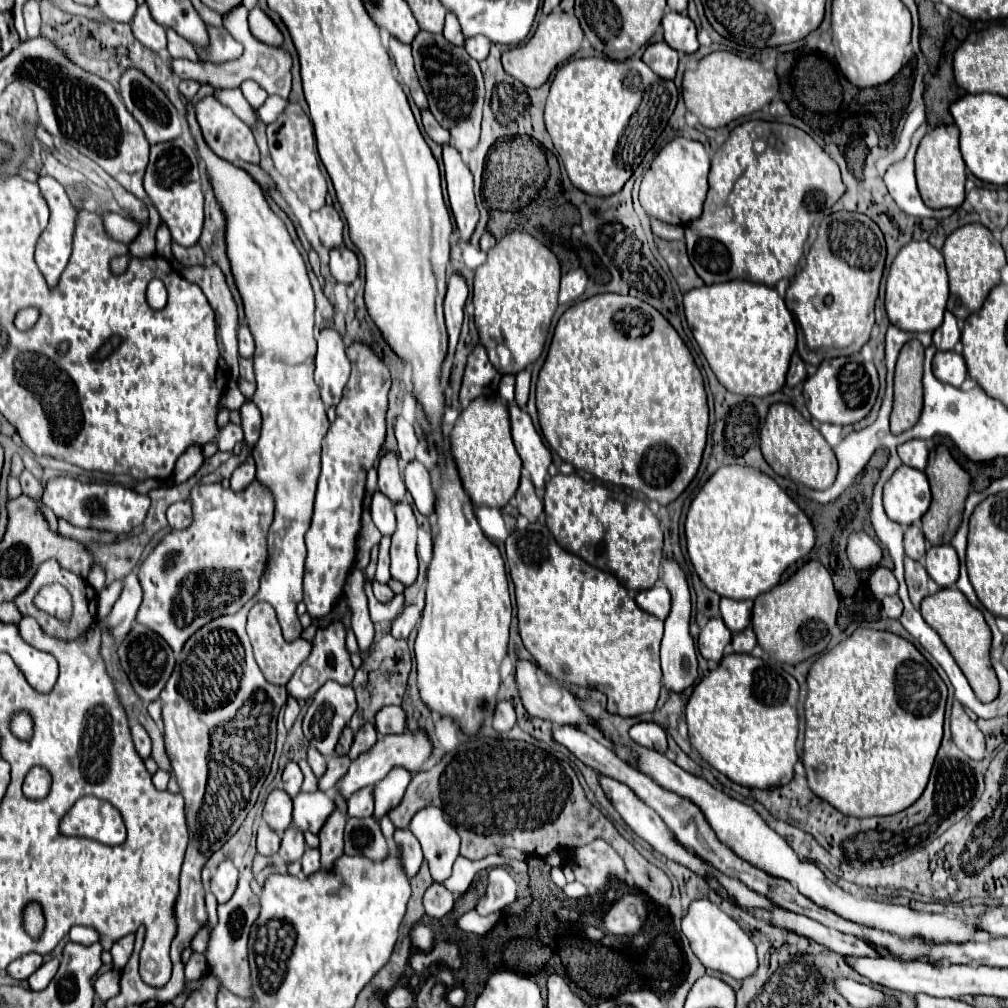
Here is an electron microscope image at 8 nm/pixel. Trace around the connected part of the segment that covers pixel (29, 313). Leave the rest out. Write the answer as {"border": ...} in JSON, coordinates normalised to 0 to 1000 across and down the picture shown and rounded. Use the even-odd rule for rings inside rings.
{"border":[[[36,305],[24,307],[24,309],[20,309],[20,311],[16,313],[16,324],[18,324],[18,326],[22,326],[22,328],[30,326],[30,324],[38,318],[38,313],[40,313],[40,309],[38,309]],[[20,311],[22,311],[22,313],[20,313]]]}

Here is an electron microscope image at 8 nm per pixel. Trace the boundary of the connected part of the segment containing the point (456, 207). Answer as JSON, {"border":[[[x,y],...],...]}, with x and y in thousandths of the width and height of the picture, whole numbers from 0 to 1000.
{"border":[[[440,144],[440,168],[442,168],[442,182],[444,182],[444,199],[456,229],[458,239],[466,239],[476,211],[472,207],[470,197],[470,182],[468,172],[460,164],[456,152],[448,148],[448,144]]]}

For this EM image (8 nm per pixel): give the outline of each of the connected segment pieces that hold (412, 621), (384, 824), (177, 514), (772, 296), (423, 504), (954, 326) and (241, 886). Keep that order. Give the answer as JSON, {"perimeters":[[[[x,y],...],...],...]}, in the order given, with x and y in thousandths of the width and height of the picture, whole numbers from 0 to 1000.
{"perimeters":[[[[403,600],[399,604],[399,608],[389,616],[389,622],[387,622],[389,632],[393,632],[393,634],[405,634],[407,626],[411,624],[415,614],[417,614],[415,602],[413,600]]],[[[385,810],[379,811],[376,816],[377,816],[378,824],[383,831],[386,843],[389,844],[389,842],[393,840],[393,837],[391,836],[390,833],[390,827],[393,821],[391,820],[390,816],[385,812]]],[[[179,497],[173,499],[167,505],[167,519],[171,521],[171,525],[185,525],[190,519],[190,509],[188,509],[188,497]]],[[[744,279],[698,283],[679,293],[679,311],[704,366],[722,388],[738,394],[762,394],[778,384],[784,354],[790,348],[790,320],[768,285]]],[[[407,457],[401,467],[401,479],[403,479],[403,485],[407,487],[407,491],[411,493],[411,499],[413,499],[413,505],[419,509],[419,511],[429,511],[431,509],[431,483],[429,483],[429,477],[427,477],[427,469],[425,465],[417,459],[417,457]]],[[[938,309],[937,320],[927,328],[927,342],[929,342],[933,348],[944,348],[950,338],[952,338],[950,318],[948,318],[948,314],[946,314],[942,309]]],[[[238,872],[234,886],[230,888],[228,894],[216,898],[216,918],[208,924],[208,938],[204,943],[204,953],[206,959],[218,969],[220,979],[228,981],[230,985],[238,985],[240,989],[248,989],[248,965],[246,965],[246,943],[244,943],[244,936],[246,936],[246,926],[250,916],[254,914],[254,906],[258,906],[258,892],[256,888],[248,882],[248,874],[246,872]]]]}

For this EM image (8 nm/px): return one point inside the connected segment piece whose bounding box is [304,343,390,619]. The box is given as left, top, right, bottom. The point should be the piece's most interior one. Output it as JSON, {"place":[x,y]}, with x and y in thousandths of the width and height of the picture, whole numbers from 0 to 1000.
{"place":[351,438]}

